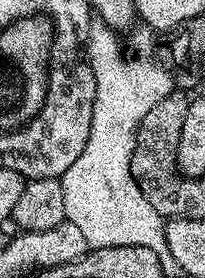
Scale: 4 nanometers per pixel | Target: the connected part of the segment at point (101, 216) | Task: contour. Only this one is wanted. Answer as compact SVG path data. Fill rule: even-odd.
M104 22L90 23L87 29L87 55L97 83L95 114L91 118L91 134L87 138L87 146L83 146L83 154L75 158L72 166L67 166L67 170L59 179L63 186L65 219L70 220L81 231L83 238L87 238L90 249L111 246L147 246L155 250L155 254L165 262L169 260L165 241L165 220L157 213L155 206L151 206L151 202L143 198L143 192L139 190L131 174L131 158L137 141L137 128L143 122L143 118L147 118L149 107L155 106L158 99L167 92L165 88L167 77L164 71L158 70L153 65L154 33L148 27L140 27L132 29L134 32L126 38L124 48L120 38L113 33L116 31L110 25Z

